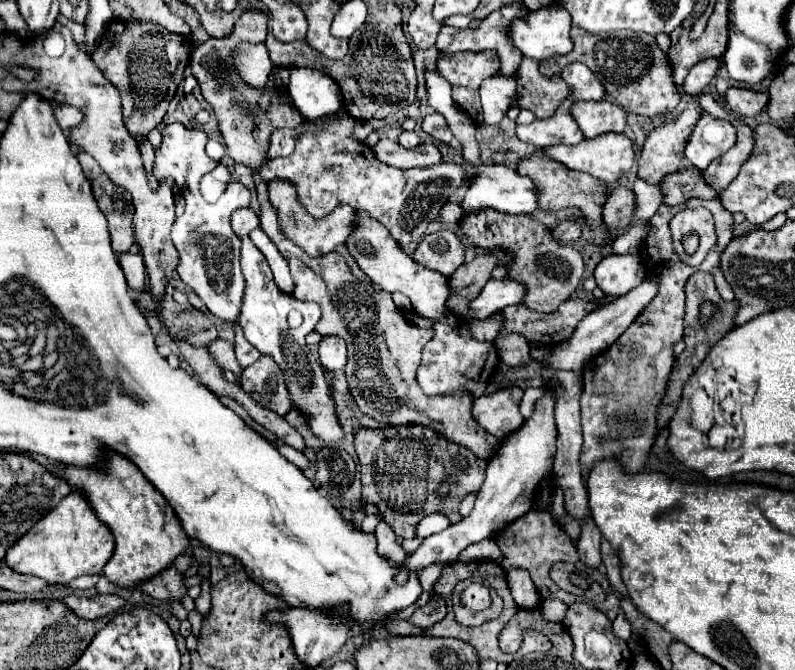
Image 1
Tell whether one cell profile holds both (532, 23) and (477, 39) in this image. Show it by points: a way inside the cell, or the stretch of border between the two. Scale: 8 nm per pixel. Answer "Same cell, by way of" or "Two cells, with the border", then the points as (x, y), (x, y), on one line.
Two cells, with the border (524, 57), (522, 52), (518, 51), (518, 48), (515, 48), (510, 43), (507, 32), (510, 21), (526, 16), (528, 11)

